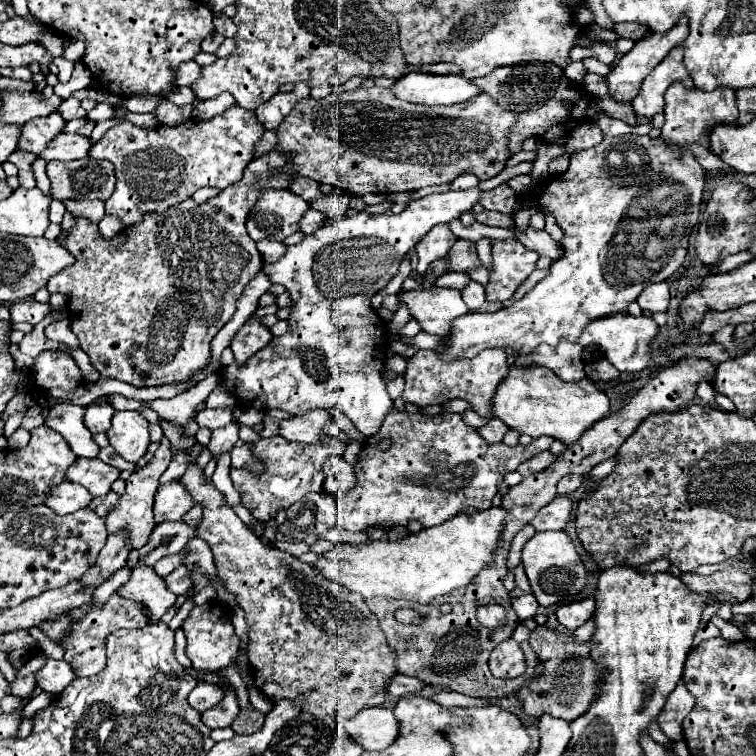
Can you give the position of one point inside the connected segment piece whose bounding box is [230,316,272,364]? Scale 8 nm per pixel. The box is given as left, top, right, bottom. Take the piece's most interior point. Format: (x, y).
(253, 336)

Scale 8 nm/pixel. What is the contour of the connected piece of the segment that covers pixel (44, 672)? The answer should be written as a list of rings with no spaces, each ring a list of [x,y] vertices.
[[[48,658],[48,662],[44,664],[44,668],[36,674],[36,684],[38,684],[44,692],[56,696],[56,694],[60,694],[74,678],[76,678],[76,674],[74,674],[72,666],[68,666],[66,660]]]

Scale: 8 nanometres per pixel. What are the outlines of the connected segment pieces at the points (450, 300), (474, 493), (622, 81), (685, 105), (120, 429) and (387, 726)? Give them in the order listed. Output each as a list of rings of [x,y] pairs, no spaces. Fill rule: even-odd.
[[[422,288],[400,292],[400,298],[408,304],[412,316],[420,322],[422,330],[428,334],[448,336],[452,322],[468,314],[468,306],[458,290],[450,288]]]
[[[396,408],[386,416],[378,438],[388,438],[392,444],[388,450],[380,450],[376,444],[380,440],[370,440],[362,452],[360,460],[354,466],[356,472],[356,486],[342,498],[338,498],[338,514],[340,514],[340,526],[350,532],[362,532],[370,526],[380,528],[394,528],[394,526],[408,526],[410,522],[420,522],[424,528],[438,526],[446,522],[448,518],[456,516],[462,508],[474,506],[478,510],[486,510],[492,506],[492,498],[498,492],[500,480],[518,468],[518,464],[526,462],[534,454],[540,454],[550,448],[554,442],[548,436],[540,436],[532,440],[530,446],[506,446],[506,444],[488,444],[478,436],[478,432],[464,424],[460,414],[436,414],[436,416],[424,416],[420,412],[408,414],[398,412]]]
[[[682,18],[682,20],[680,20],[672,30],[668,30],[666,34],[652,34],[650,38],[638,40],[636,46],[634,46],[628,54],[624,54],[624,56],[620,58],[620,62],[612,68],[612,72],[606,76],[606,84],[608,84],[610,96],[612,96],[616,102],[632,102],[632,98],[636,98],[636,94],[638,94],[638,90],[640,90],[642,80],[650,74],[650,70],[652,70],[658,62],[662,62],[662,60],[666,58],[666,54],[668,54],[674,46],[682,44],[682,40],[684,40],[686,36],[688,36],[688,20]]]
[[[680,82],[672,84],[666,90],[666,106],[664,106],[666,122],[662,126],[662,140],[666,146],[678,146],[678,150],[690,150],[692,144],[706,144],[708,132],[716,124],[736,124],[738,120],[738,106],[736,106],[736,92],[732,88],[716,88],[712,92],[684,88]]]
[[[116,412],[112,426],[106,432],[110,446],[128,462],[138,462],[150,444],[148,426],[148,420],[140,412]]]
[[[392,706],[366,708],[350,720],[340,720],[338,728],[360,742],[366,750],[384,750],[398,734],[398,722]]]

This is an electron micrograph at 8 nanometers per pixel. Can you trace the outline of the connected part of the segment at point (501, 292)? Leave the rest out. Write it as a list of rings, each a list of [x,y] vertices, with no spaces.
[[[494,240],[492,258],[494,258],[494,272],[490,274],[490,282],[486,286],[486,300],[504,302],[512,298],[516,288],[536,268],[538,254],[524,248],[518,240],[508,242]]]

